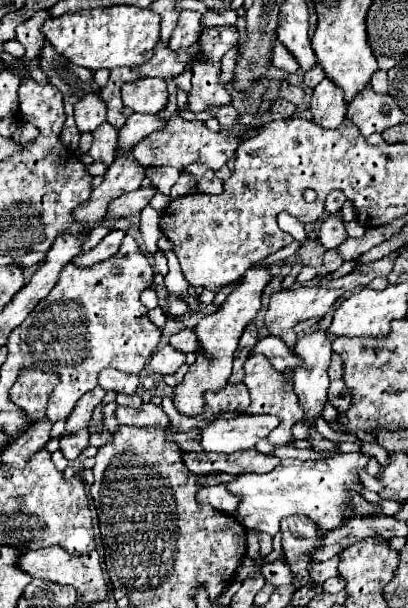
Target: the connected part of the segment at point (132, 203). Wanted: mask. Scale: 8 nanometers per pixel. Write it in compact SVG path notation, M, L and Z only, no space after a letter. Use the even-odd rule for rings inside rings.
M154 184L142 186L142 188L134 190L134 192L126 192L120 198L112 200L112 204L108 208L108 216L110 218L120 218L120 216L132 216L136 212L142 212L150 204L154 194L156 194Z

